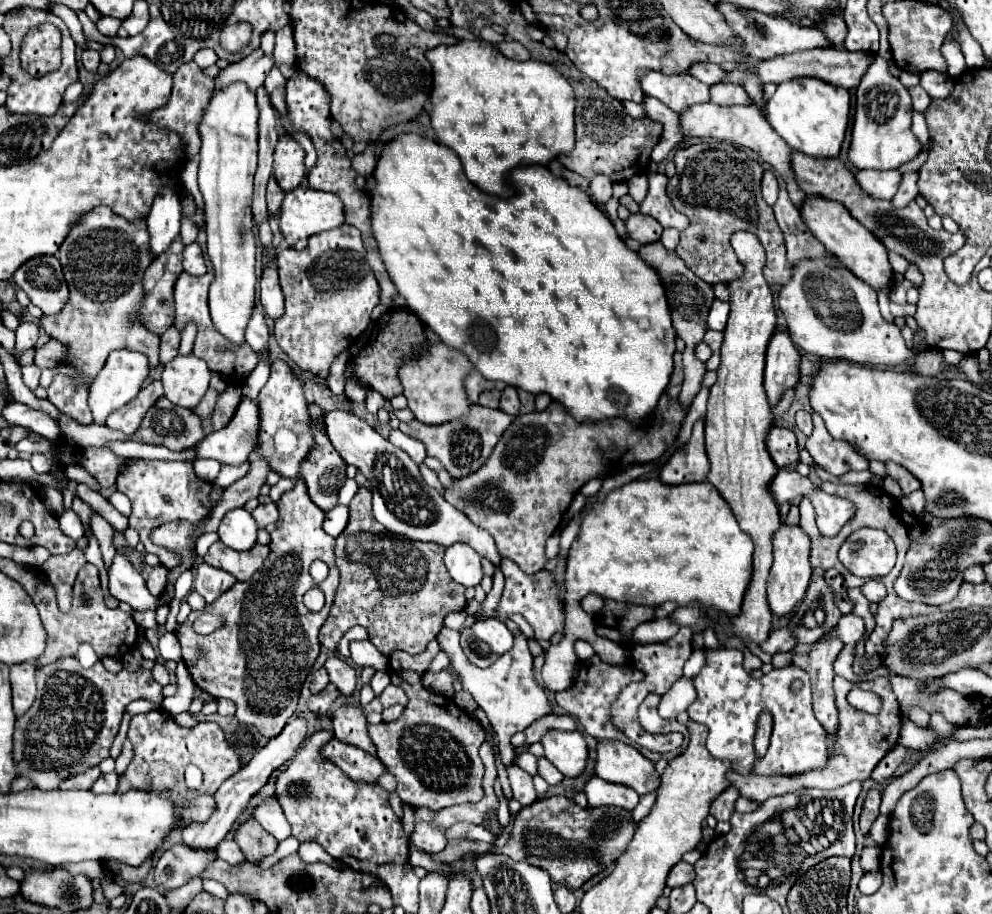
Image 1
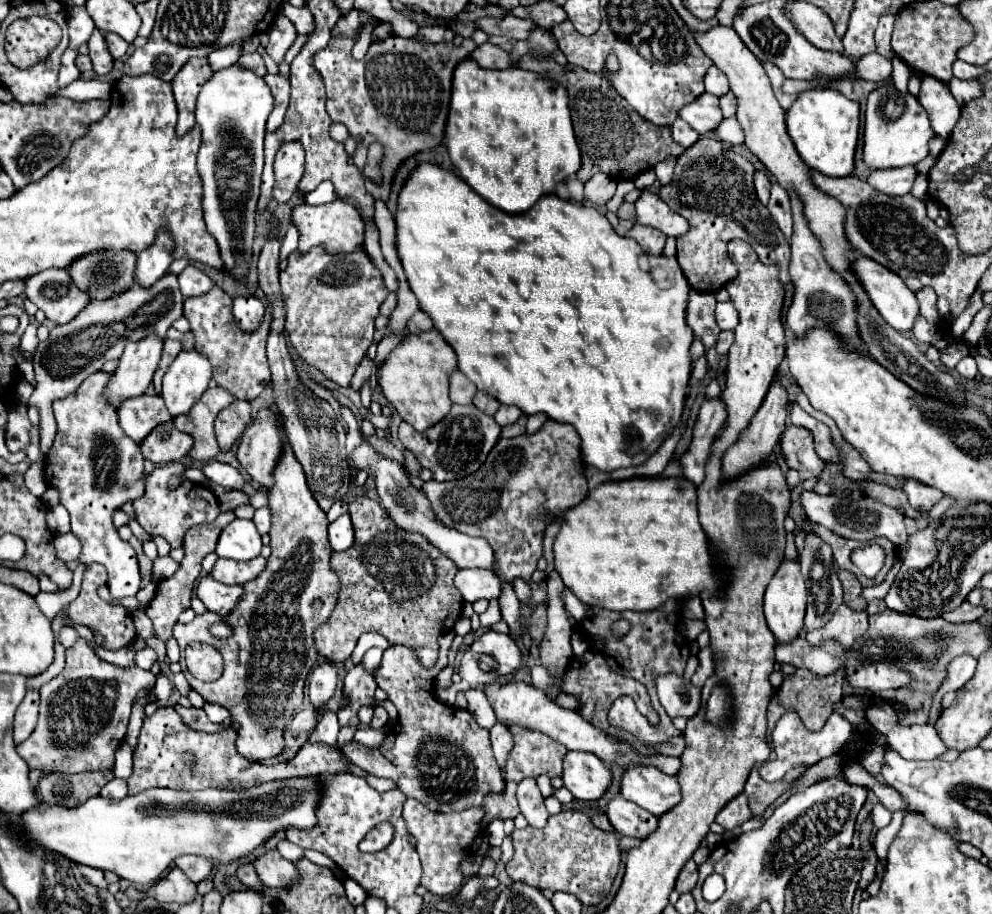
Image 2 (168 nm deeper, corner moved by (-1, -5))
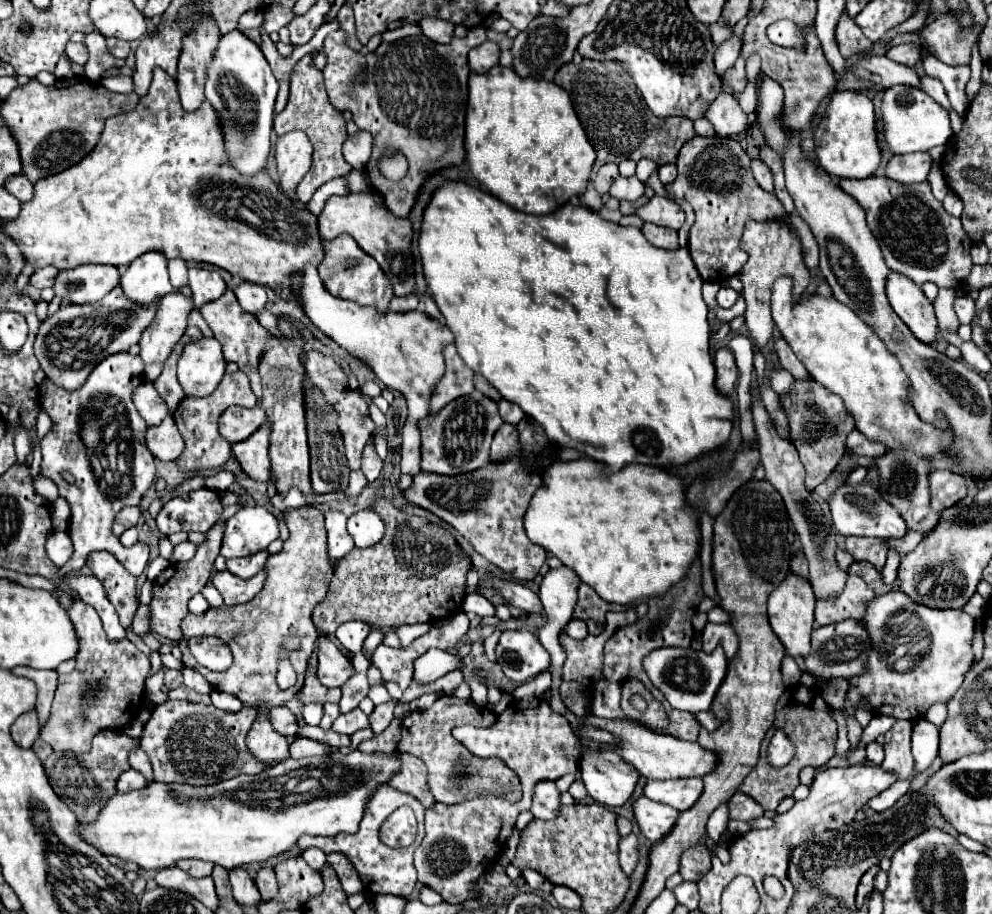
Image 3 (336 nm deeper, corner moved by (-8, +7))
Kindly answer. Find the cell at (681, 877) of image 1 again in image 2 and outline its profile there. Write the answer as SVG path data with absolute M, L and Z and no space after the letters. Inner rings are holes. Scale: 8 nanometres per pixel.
M689 859L689 861L685 863L685 867L681 869L679 877L677 877L675 891L679 891L679 893L689 893L695 885L697 885L697 865L695 865L693 859Z

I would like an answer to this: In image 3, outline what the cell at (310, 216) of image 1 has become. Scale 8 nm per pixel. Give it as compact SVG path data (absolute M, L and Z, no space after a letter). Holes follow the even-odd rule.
M360 193L360 195L332 195L322 213L318 215L318 233L320 239L334 239L342 233L348 233L354 237L354 241L368 253L372 255L382 271L388 275L394 295L404 297L414 293L414 257L410 251L410 239L412 239L412 225L406 219L394 217L388 213L384 207L380 207L374 199L372 193Z

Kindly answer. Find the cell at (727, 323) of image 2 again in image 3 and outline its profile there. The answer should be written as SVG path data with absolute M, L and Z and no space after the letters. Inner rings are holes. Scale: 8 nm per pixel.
M722 287L720 291L718 291L718 305L722 305L722 307L732 307L734 303L736 303L736 299L740 297L740 293L738 291L734 291L734 289L730 289L730 287Z

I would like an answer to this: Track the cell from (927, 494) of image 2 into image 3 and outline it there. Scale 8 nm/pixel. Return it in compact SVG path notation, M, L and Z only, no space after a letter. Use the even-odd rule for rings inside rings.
M932 471L928 475L928 483L930 483L930 507L934 511L942 511L946 507L952 507L954 503L958 503L966 493L966 483L964 483L964 475L954 473L954 471Z

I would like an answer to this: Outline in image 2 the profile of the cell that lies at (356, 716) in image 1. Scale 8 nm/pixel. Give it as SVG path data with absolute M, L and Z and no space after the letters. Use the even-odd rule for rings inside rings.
M347 743L343 747L343 753L351 763L361 767L363 771L367 771L375 777L397 781L397 769L377 749L363 749L357 743Z

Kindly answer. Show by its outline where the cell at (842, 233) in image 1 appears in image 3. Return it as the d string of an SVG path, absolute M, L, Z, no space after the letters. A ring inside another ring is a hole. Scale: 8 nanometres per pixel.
M892 271L886 279L886 293L896 315L922 343L932 343L938 339L934 307L910 277Z

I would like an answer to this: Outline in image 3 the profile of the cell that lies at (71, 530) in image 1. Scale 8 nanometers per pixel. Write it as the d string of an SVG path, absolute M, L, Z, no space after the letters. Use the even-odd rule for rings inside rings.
M54 531L50 535L50 539L46 543L46 553L58 567L62 567L70 559L72 551L74 551L74 545L70 543L70 535L66 535L62 531Z

